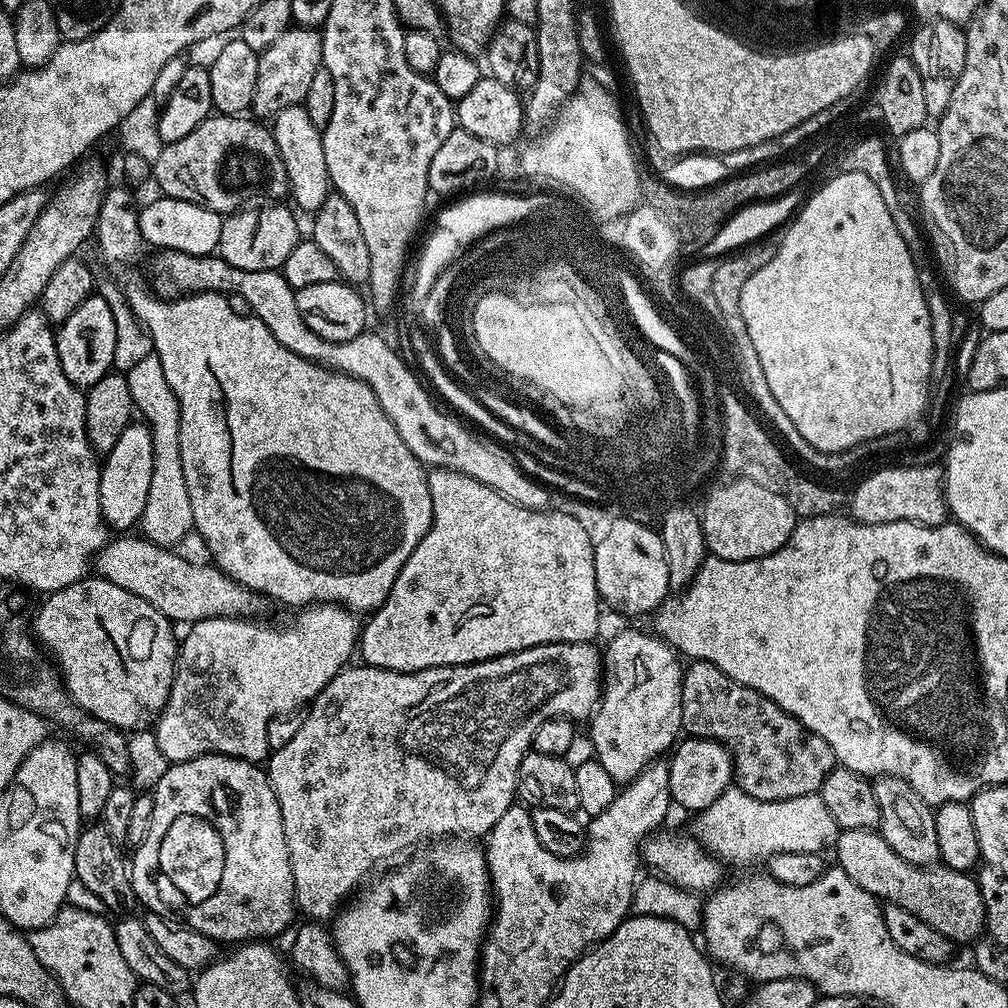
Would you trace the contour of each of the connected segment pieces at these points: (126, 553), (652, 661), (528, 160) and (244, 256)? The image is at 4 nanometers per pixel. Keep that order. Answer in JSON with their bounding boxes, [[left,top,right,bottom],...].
[[94,534,262,626],[590,632,684,786],[518,72,641,222],[218,202,302,272]]

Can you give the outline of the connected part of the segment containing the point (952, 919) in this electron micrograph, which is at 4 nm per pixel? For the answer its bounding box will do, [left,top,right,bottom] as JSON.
[835,828,986,945]

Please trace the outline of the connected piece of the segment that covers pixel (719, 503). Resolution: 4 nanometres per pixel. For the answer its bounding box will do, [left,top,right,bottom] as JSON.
[706,484,798,560]

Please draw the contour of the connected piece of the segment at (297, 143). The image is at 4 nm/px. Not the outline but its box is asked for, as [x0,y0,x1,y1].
[270,104,330,214]

